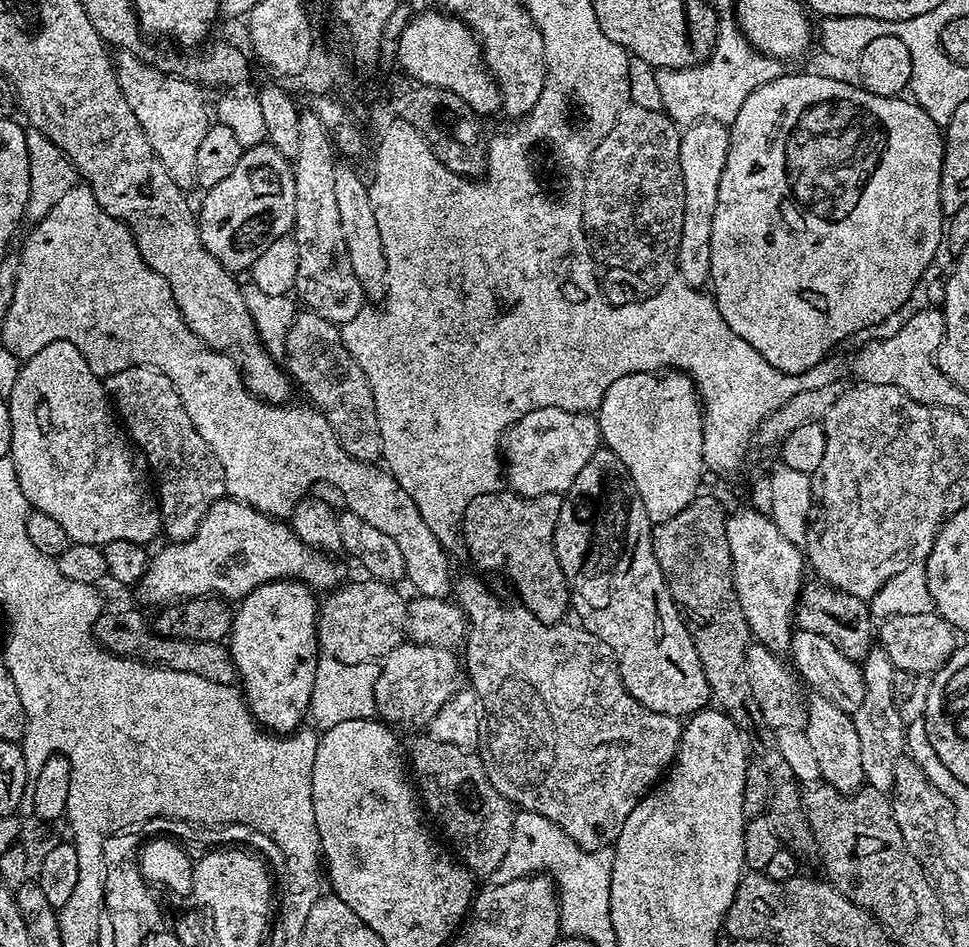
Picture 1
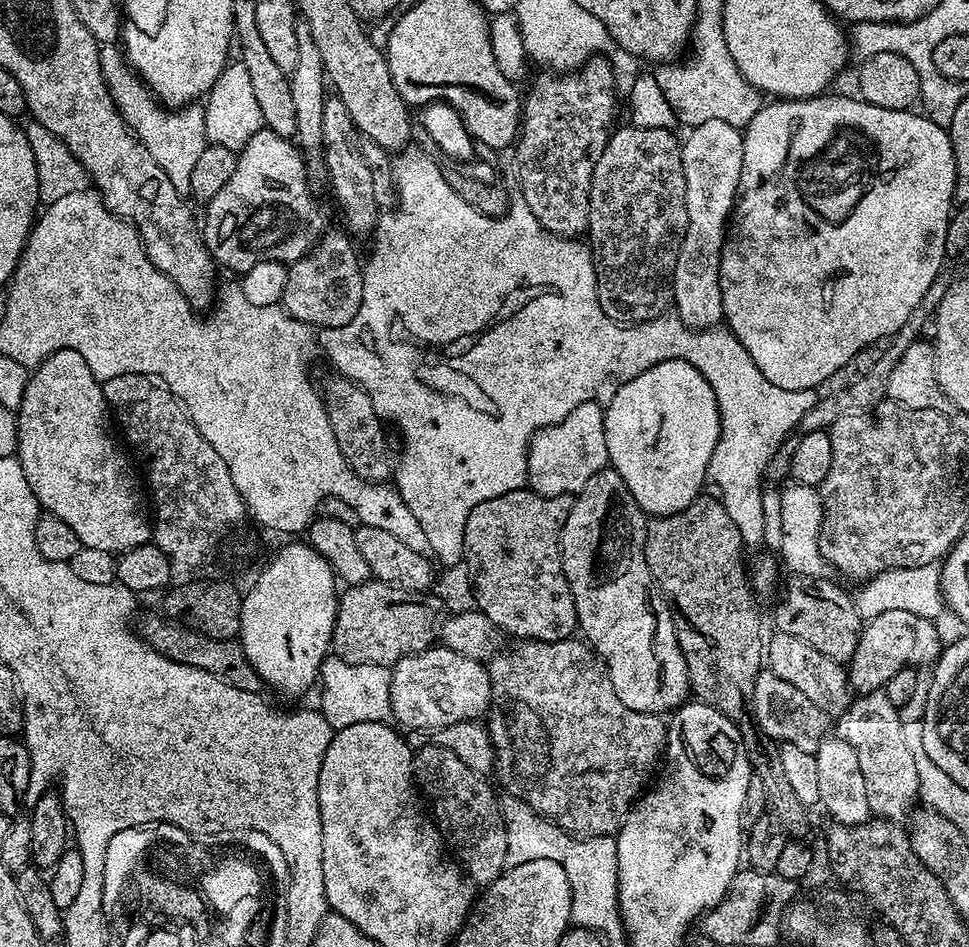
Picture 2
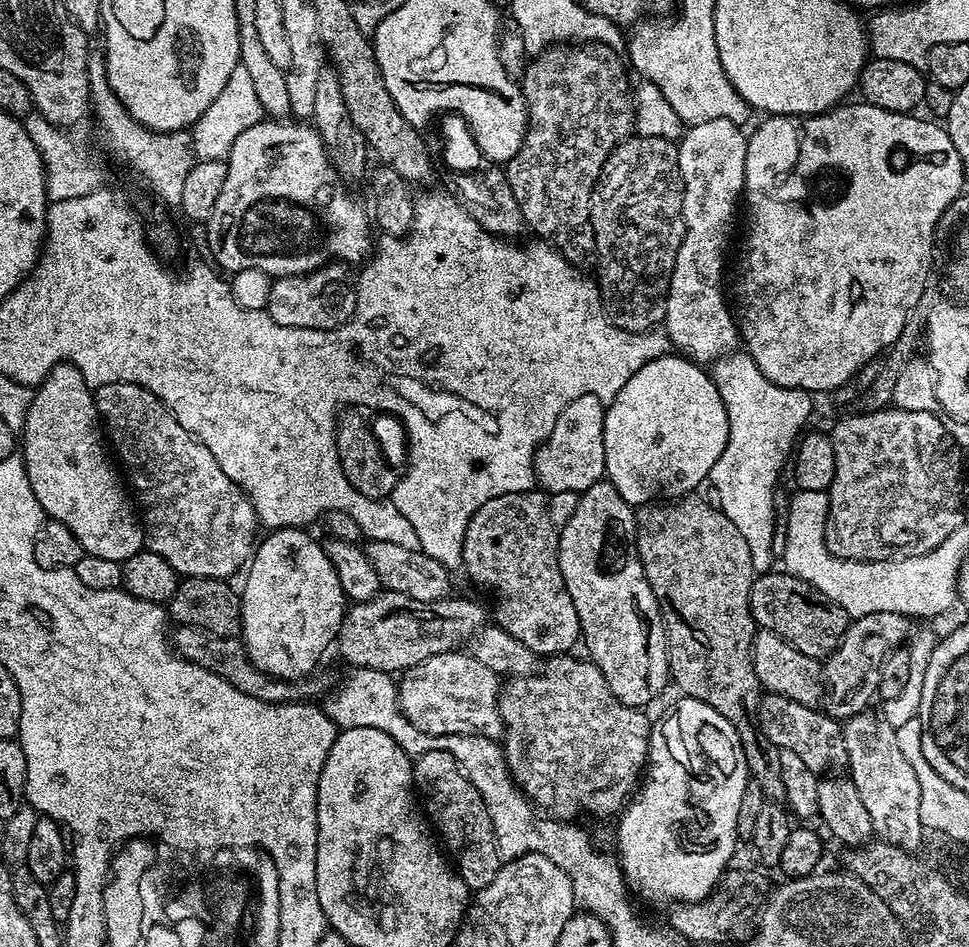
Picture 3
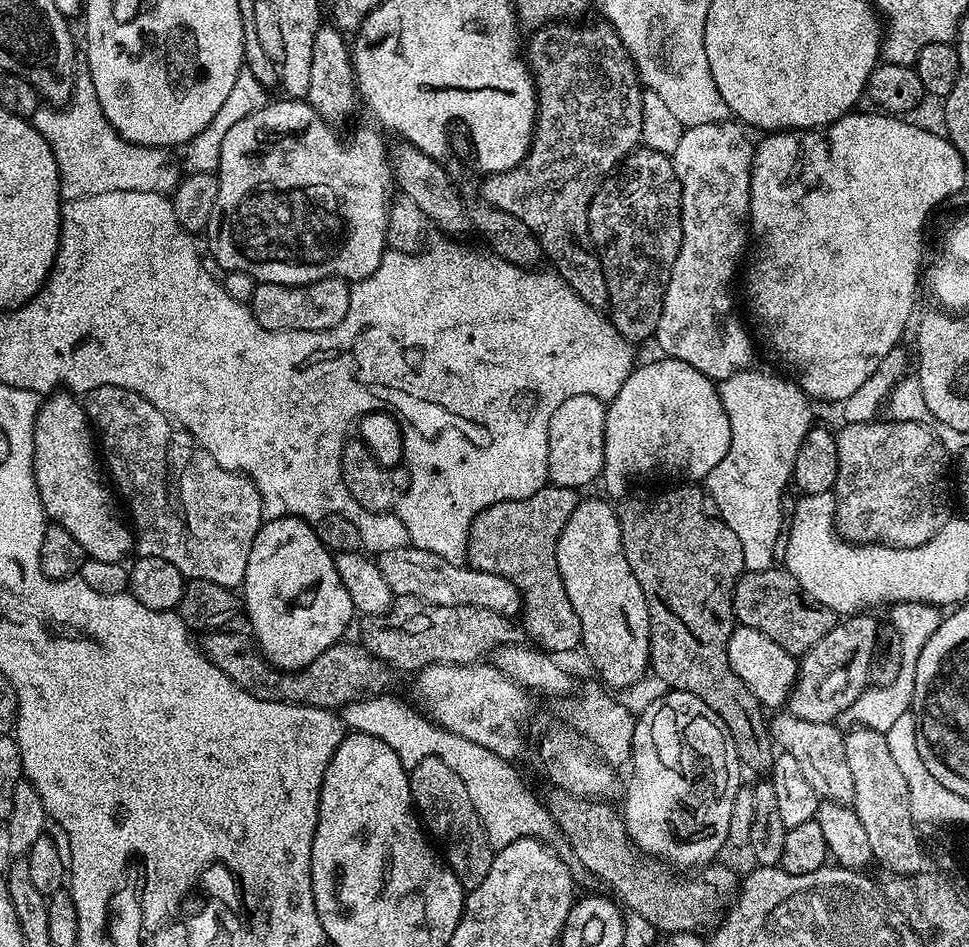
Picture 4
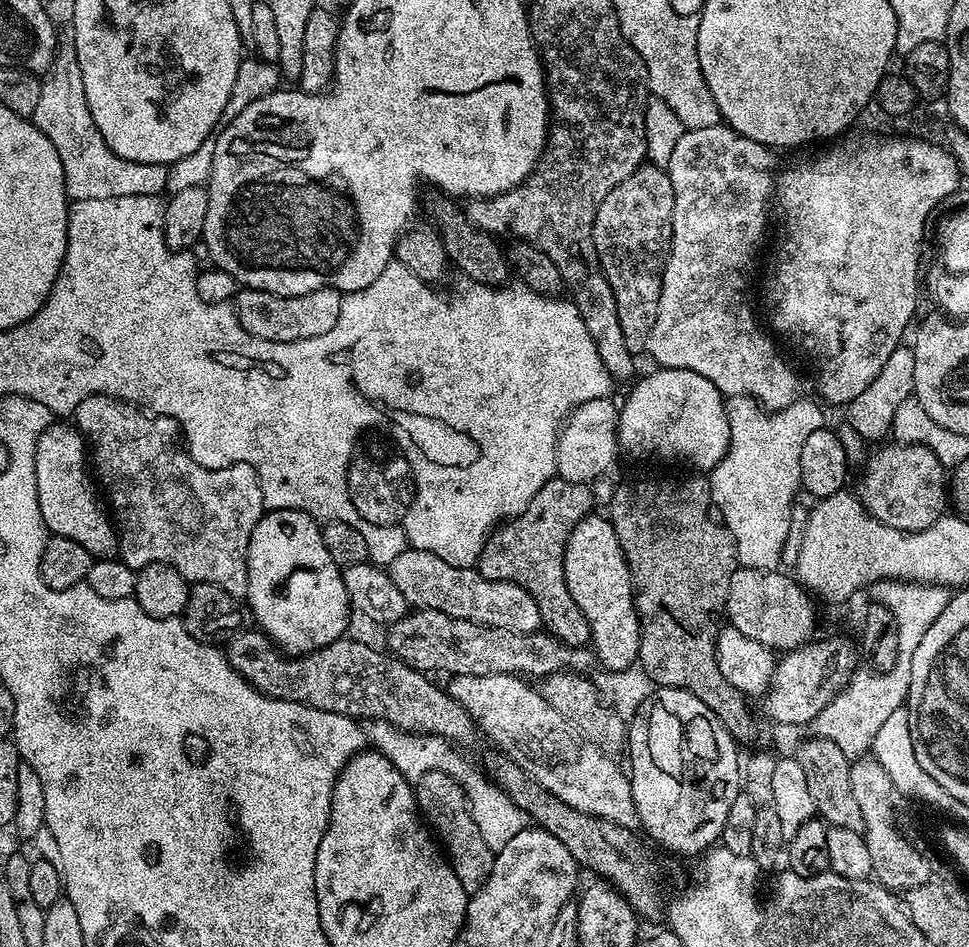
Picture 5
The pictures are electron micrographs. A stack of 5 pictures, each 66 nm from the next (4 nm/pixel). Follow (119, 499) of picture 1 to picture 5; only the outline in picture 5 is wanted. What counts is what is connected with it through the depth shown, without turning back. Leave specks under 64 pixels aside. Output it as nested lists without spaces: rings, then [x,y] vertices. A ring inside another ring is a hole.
[[[53,422],[42,434],[42,438],[38,438],[34,475],[42,522],[51,535],[70,538],[78,542],[78,546],[86,546],[92,557],[111,557],[118,548],[118,533],[113,517],[106,511],[98,495],[97,485],[90,475],[86,441],[80,429],[71,423],[64,423],[68,422]]]

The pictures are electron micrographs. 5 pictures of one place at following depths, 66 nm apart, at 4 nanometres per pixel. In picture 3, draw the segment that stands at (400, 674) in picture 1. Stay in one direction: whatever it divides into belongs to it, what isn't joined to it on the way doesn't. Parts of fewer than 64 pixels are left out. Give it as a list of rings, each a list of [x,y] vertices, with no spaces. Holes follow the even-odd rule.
[[[467,651],[434,654],[434,658],[407,668],[399,677],[398,685],[401,710],[418,730],[428,735],[485,736],[494,741],[503,737],[501,677]]]

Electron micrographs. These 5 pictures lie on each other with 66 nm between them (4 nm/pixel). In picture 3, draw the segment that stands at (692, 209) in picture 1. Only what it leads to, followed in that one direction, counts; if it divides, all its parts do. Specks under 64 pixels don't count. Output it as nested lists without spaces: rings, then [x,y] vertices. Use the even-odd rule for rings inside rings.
[[[714,118],[710,122],[691,125],[678,141],[678,162],[684,183],[684,237],[678,258],[674,262],[674,274],[670,278],[662,328],[667,332],[673,349],[697,362],[715,362],[720,357],[729,355],[738,344],[738,325],[726,299],[726,284],[724,288],[724,255],[728,252],[728,231],[732,228],[732,215],[744,194],[748,145],[748,136],[744,130],[741,125],[726,118]]]

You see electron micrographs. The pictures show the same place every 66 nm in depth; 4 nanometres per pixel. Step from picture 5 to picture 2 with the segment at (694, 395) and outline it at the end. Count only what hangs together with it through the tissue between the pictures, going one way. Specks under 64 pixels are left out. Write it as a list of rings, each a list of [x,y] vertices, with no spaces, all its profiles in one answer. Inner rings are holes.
[[[667,360],[666,362],[658,362],[654,366],[650,366],[642,374],[638,374],[638,378],[630,378],[608,399],[604,408],[604,429],[606,430],[608,464],[615,472],[622,474],[622,482],[626,482],[634,502],[649,517],[669,516],[670,514],[678,514],[682,510],[686,510],[686,506],[690,506],[690,502],[694,502],[697,496],[701,495],[703,488],[700,487],[706,484],[708,480],[710,454],[714,454],[714,446],[718,446],[720,411],[718,410],[718,402],[716,401],[714,390],[710,390],[710,382],[706,382],[706,378],[702,378],[702,374],[697,368],[690,366],[690,362],[685,360]]]

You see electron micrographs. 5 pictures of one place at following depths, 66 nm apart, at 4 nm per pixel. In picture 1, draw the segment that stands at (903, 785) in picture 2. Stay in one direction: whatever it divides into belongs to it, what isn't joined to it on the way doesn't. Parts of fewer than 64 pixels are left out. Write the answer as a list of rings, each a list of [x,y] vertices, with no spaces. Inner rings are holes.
[[[874,646],[869,650],[868,657],[862,662],[862,671],[864,673],[864,697],[862,706],[858,706],[858,710],[851,713],[852,725],[854,730],[858,730],[858,746],[862,749],[862,770],[867,787],[876,788],[879,792],[888,794],[894,786],[896,768],[906,756],[906,721],[898,707],[898,696],[896,700],[898,673],[883,648],[879,646]]]

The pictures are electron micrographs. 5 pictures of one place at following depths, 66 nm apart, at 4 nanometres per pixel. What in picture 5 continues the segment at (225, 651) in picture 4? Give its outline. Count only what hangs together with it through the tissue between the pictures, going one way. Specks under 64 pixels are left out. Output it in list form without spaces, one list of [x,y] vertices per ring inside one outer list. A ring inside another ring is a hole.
[[[241,630],[227,641],[226,655],[232,669],[264,696],[351,716],[360,722],[384,720],[404,732],[432,733],[460,746],[472,744],[478,737],[466,710],[443,687],[435,688],[425,673],[387,651],[341,638],[303,656],[289,656],[265,632],[248,631]]]

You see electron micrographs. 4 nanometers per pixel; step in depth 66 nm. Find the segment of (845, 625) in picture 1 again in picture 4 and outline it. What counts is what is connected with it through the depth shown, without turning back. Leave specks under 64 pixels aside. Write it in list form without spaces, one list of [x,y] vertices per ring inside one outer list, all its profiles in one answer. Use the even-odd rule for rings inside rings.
[[[773,566],[761,572],[745,572],[732,595],[732,611],[743,627],[753,628],[793,654],[809,652],[838,622],[837,613],[822,606],[783,567]]]

